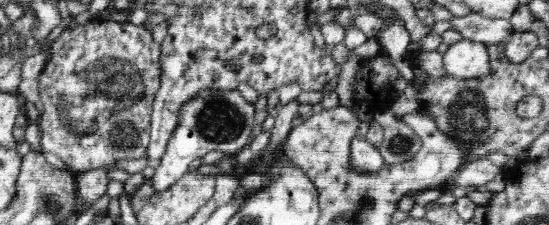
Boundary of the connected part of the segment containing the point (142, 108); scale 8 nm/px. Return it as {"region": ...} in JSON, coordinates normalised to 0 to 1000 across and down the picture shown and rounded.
{"region":[[[171,80],[158,107],[128,102],[117,120],[113,147],[95,196],[77,204],[77,240],[84,240],[84,293],[71,333],[71,422],[80,467],[80,502],[71,516],[75,640],[84,676],[100,684],[122,733],[122,747],[135,764],[160,764],[171,751],[191,751],[195,764],[204,756],[204,729],[211,711],[259,702],[268,676],[268,649],[275,604],[275,511],[279,498],[279,444],[282,418],[291,391],[295,191],[288,196],[279,182],[277,133],[268,133],[264,107],[242,116],[239,102],[222,107],[200,93],[197,84]]]}

